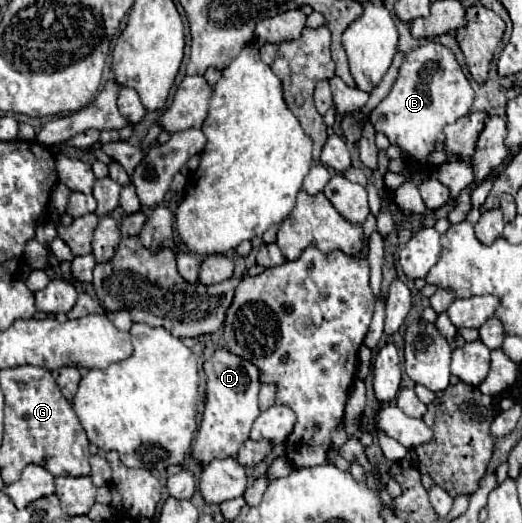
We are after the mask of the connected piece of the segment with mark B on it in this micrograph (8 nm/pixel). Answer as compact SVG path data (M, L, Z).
M427 41L407 53L393 89L371 111L371 123L377 133L383 133L389 143L399 145L411 161L419 163L433 151L437 141L443 141L443 127L465 117L471 105L473 89L451 49L437 41Z

